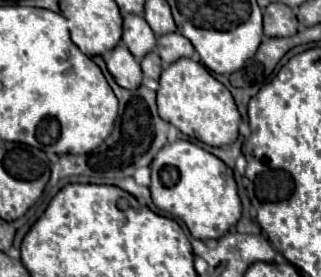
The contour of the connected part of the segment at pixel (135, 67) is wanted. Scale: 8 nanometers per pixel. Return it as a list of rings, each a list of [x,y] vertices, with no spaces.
[[[123,42],[111,50],[111,56],[107,58],[107,70],[111,72],[115,82],[127,90],[141,86],[141,80],[143,80],[141,66],[133,58],[133,54],[125,48]]]

